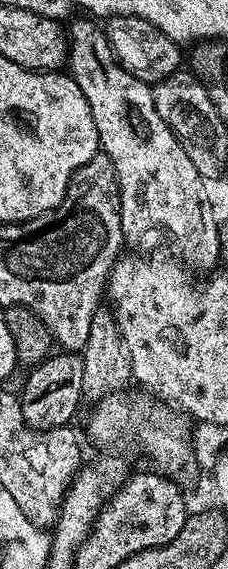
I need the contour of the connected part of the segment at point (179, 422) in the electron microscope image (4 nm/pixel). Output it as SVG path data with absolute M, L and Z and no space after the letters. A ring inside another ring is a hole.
M115 393L112 395L107 395L105 399L101 400L97 404L98 407L94 411L94 416L91 417L90 419L90 439L92 442L95 443L96 446L98 447L110 447L113 445L113 443L122 443L125 441L125 439L134 439L134 443L136 446L139 447L140 450L143 451L144 454L147 455L148 458L151 459L152 462L155 463L157 470L162 473L174 473L170 471L178 471L181 469L182 466L185 465L187 462L188 464L191 462L192 459L192 442L191 442L191 428L187 425L186 428L186 423L187 420L183 418L181 414L175 408L157 400L154 398L153 395L149 393L137 393L138 395L126 395L127 393Z

